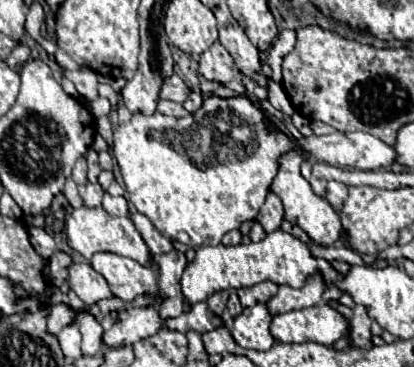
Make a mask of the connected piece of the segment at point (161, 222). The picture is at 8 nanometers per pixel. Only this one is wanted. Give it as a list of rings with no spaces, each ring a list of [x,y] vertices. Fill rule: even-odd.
[[[249,97],[213,99],[213,117],[205,117],[205,123],[197,123],[193,115],[187,117],[167,117],[163,113],[143,115],[133,113],[133,121],[115,127],[113,131],[113,155],[119,163],[121,177],[125,181],[127,197],[133,207],[147,215],[155,229],[169,241],[185,243],[193,249],[203,245],[219,245],[223,235],[239,229],[245,221],[255,221],[257,213],[271,189],[271,181],[279,171],[279,157],[283,153],[297,151],[315,157],[319,163],[355,167],[361,171],[387,169],[395,163],[395,149],[371,133],[331,133],[331,135],[309,135],[293,139],[279,129],[273,129],[265,113]]]

